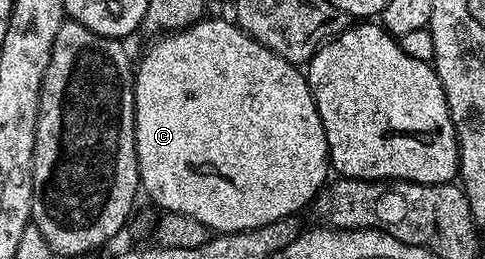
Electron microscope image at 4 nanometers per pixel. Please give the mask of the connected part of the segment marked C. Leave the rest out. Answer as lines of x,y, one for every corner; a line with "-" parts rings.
203,17
200,22
193,22
186,30
176,30
165,33
158,39
148,50
142,54
142,59
137,59
136,69
134,70
134,139
136,140
136,156
138,157
138,181
141,189
146,190
146,194
159,207
159,211
168,214
179,214
180,216
192,216
192,220
200,220
200,224
204,224
212,232
218,234
231,234
232,232
244,232
248,228
260,228
264,224
272,224
281,218
293,218
301,215
301,210
311,205
314,199
318,197
319,190
327,185
328,177
331,173
332,167
330,165
330,149
328,148
328,140
324,136
324,124
320,120
320,112
314,103
314,97
310,91
310,86
306,82
305,73
295,63
284,60
280,56
276,56
276,52
272,52
264,44
256,42
252,36
248,36
237,26
233,21
226,22
225,17
208,18

